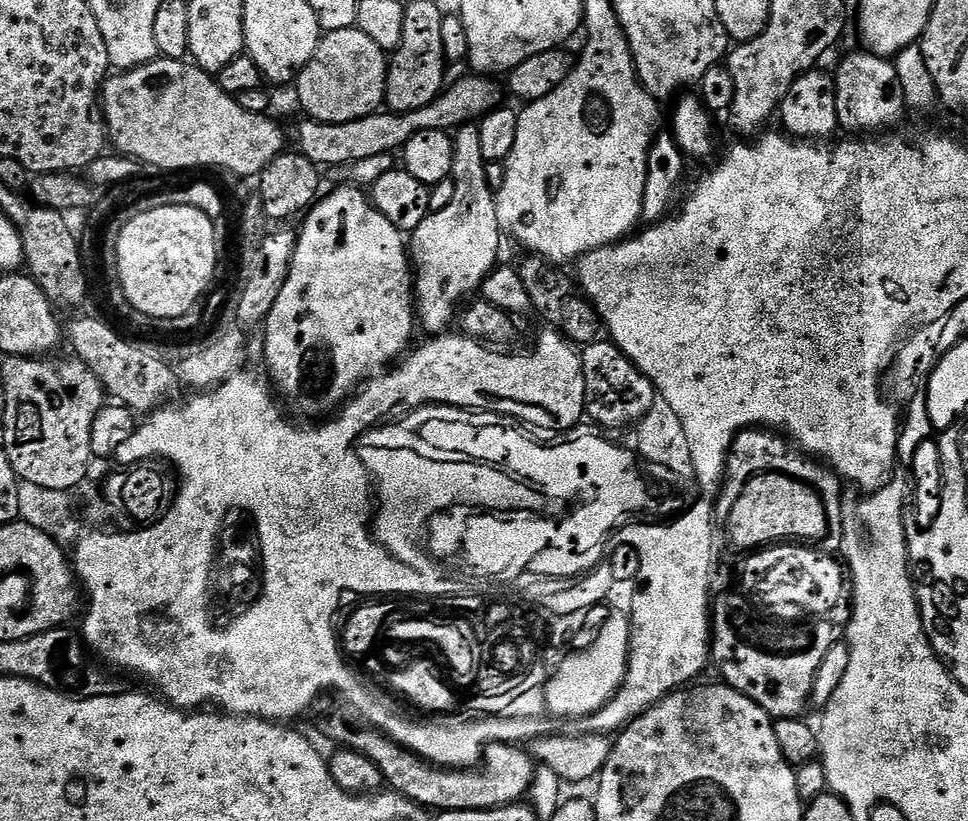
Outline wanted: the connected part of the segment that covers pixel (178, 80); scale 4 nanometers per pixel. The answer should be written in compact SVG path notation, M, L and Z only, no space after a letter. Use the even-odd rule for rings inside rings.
M157 58L137 68L117 71L105 79L102 111L107 135L117 153L143 164L165 168L225 168L236 176L259 177L264 167L285 151L284 132L268 114L242 110L239 99L220 88L217 77L187 59Z

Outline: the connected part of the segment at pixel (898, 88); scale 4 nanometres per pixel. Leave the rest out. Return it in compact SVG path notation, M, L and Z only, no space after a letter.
M867 50L852 52L834 71L838 125L848 134L876 134L880 127L892 130L906 114L902 83L891 59Z

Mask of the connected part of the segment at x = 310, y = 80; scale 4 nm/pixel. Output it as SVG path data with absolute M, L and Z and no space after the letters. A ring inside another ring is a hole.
M358 27L324 32L314 50L314 58L306 62L306 66L294 81L296 96L300 99L301 106L308 111L305 113L314 120L341 124L370 116L385 103L384 91L388 81L389 63L389 57L380 49L378 42L366 38L366 34L362 34Z

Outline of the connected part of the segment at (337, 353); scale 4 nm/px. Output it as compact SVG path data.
M336 188L328 197L326 196L317 199L303 217L304 225L300 224L298 228L296 249L293 252L292 265L289 266L289 276L286 278L285 285L282 286L278 300L274 302L273 309L262 324L264 360L268 363L267 375L275 391L281 397L284 395L298 411L305 412L308 416L320 416L316 418L324 418L335 413L337 409L348 403L350 397L361 385L371 380L373 376L383 373L389 366L395 365L409 351L413 343L411 342L412 327L415 329L418 324L418 317L414 311L414 272L410 267L410 252L406 247L405 233L392 225L390 218L382 215L372 205L371 199L365 193L363 196L356 188Z

